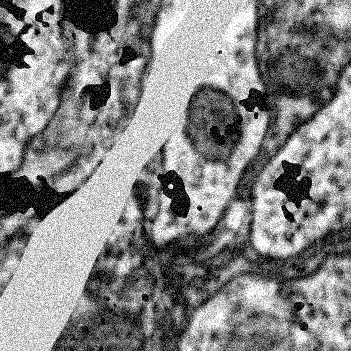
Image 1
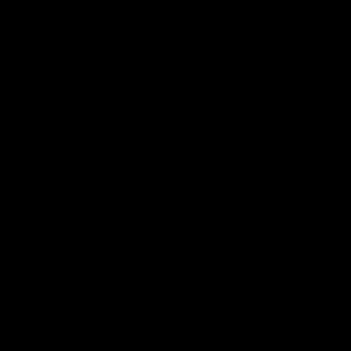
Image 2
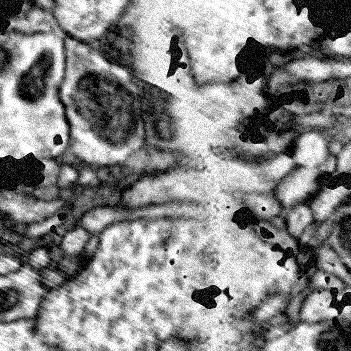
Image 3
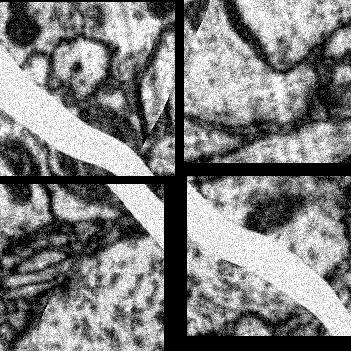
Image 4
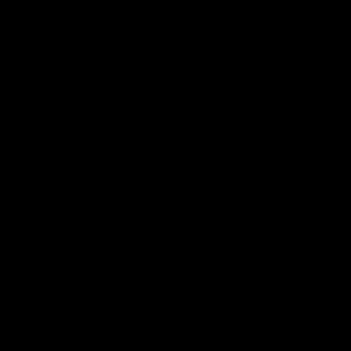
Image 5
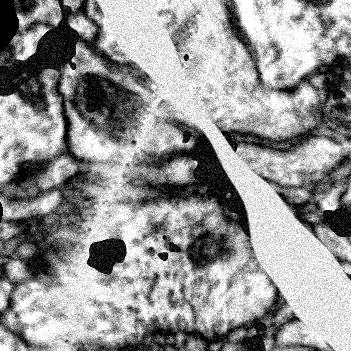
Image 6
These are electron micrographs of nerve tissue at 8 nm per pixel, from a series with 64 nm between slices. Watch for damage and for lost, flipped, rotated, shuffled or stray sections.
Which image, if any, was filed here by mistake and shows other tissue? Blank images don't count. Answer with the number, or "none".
1

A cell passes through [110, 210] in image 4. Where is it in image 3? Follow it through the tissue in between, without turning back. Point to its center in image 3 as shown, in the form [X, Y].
[88, 176]

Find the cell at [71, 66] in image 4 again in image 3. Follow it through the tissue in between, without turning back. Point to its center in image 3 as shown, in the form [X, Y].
[42, 0]

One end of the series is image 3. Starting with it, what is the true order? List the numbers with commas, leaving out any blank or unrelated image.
3, 6, 4

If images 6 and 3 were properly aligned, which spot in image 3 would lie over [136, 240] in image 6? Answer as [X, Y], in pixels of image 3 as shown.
[148, 258]

